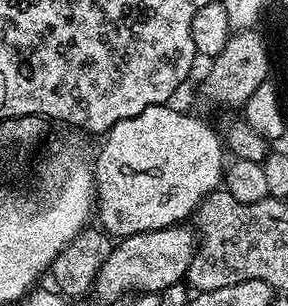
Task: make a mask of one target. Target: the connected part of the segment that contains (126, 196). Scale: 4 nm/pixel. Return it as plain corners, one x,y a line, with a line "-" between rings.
169,103
147,107
147,111
139,111
139,115
115,123
104,138
104,141
106,140
105,146
102,147
101,154
97,157
97,165
95,161
95,213
98,218
101,216
101,221
99,221
100,228
114,238
120,239
131,235
139,235
143,231
165,229
168,225
176,225
192,218
203,198
222,184
223,170
227,164
227,157
223,152
223,141
219,136
218,130
216,133
207,122
200,121
199,118
192,117
189,113
180,113
179,110
172,109
173,107

